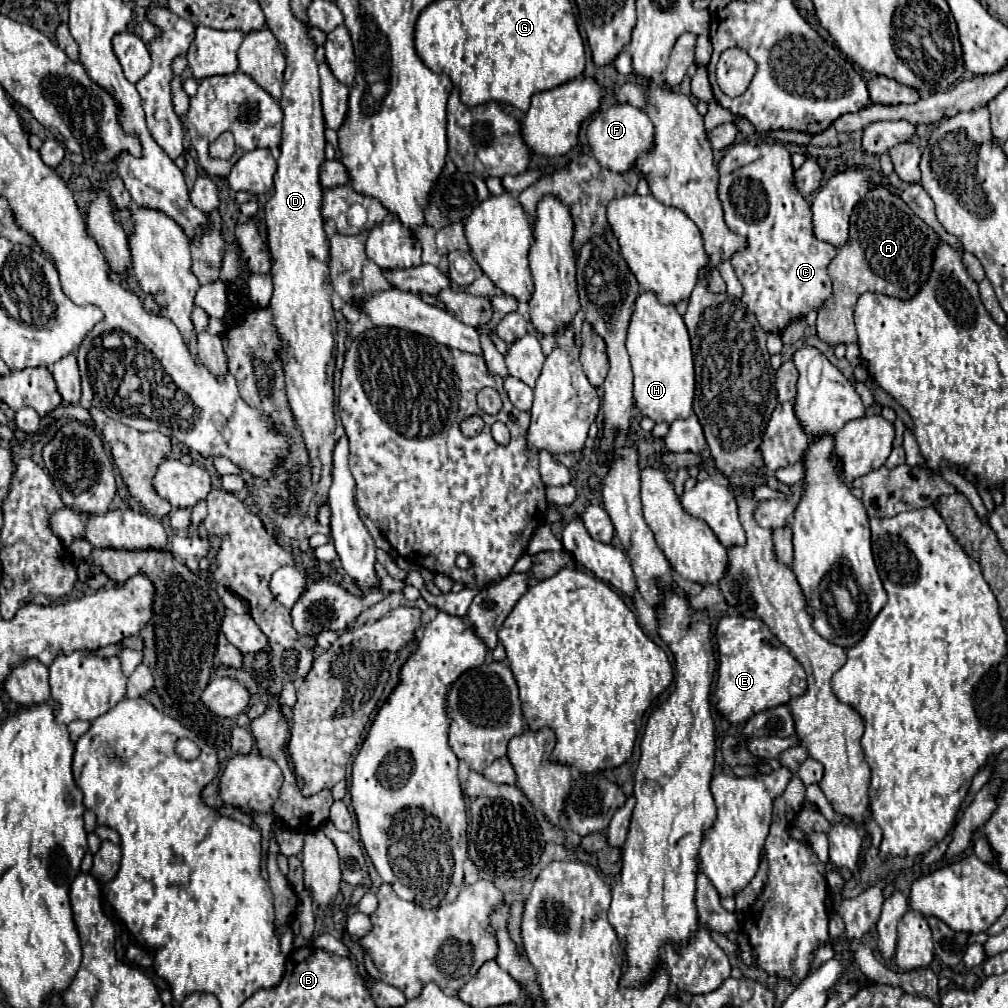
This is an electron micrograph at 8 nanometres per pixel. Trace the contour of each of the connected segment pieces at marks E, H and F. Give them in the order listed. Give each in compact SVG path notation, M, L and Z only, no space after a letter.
M724 616L716 626L718 644L718 682L714 690L714 706L732 722L746 722L764 708L788 704L792 696L806 690L806 672L802 664L788 652L784 644L770 632L762 620Z
M642 290L636 298L630 318L626 350L630 354L634 372L636 408L656 422L674 422L678 418L688 418L696 390L694 358L688 330L682 316L676 312L676 306L660 304L654 292Z
M616 104L592 118L592 122L586 128L586 138L592 148L594 158L602 166L610 168L612 172L626 172L634 168L636 158L652 146L654 126L644 110L630 106L630 104Z

